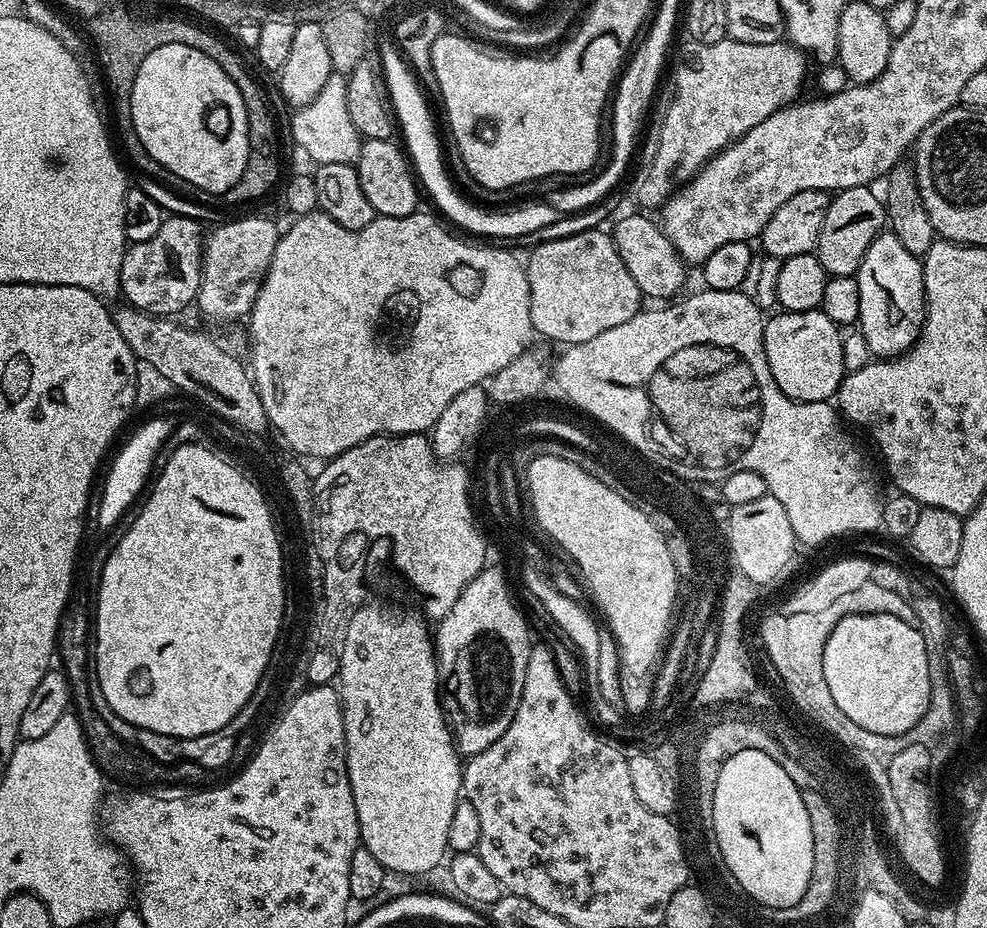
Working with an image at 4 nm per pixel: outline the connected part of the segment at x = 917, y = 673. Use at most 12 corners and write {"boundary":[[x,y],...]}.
{"boundary":[[890,614],[842,618],[822,654],[838,710],[898,734],[931,698],[926,642]]}

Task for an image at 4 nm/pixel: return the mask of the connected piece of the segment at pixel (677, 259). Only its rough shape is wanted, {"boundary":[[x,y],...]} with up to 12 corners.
{"boundary":[[651,215],[624,216],[610,235],[645,297],[664,302],[686,265]]}

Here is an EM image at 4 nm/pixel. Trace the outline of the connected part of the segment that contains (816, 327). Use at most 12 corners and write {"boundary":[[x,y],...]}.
{"boundary":[[819,310],[764,325],[778,390],[831,401],[846,375],[841,329]]}

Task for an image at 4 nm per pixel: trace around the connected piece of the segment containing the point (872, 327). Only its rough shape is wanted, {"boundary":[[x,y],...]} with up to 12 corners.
{"boundary":[[881,232],[858,282],[858,329],[876,358],[924,328],[924,265]]}

